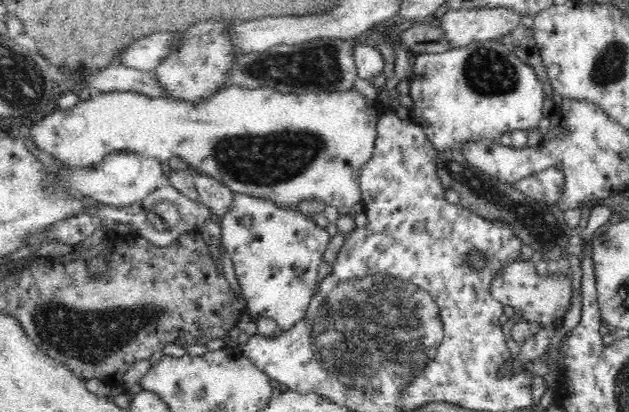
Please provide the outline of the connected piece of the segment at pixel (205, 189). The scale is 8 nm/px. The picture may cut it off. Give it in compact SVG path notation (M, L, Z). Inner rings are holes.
M195 174L194 181L200 203L212 212L213 218L221 218L231 211L235 194L227 185L204 174Z

